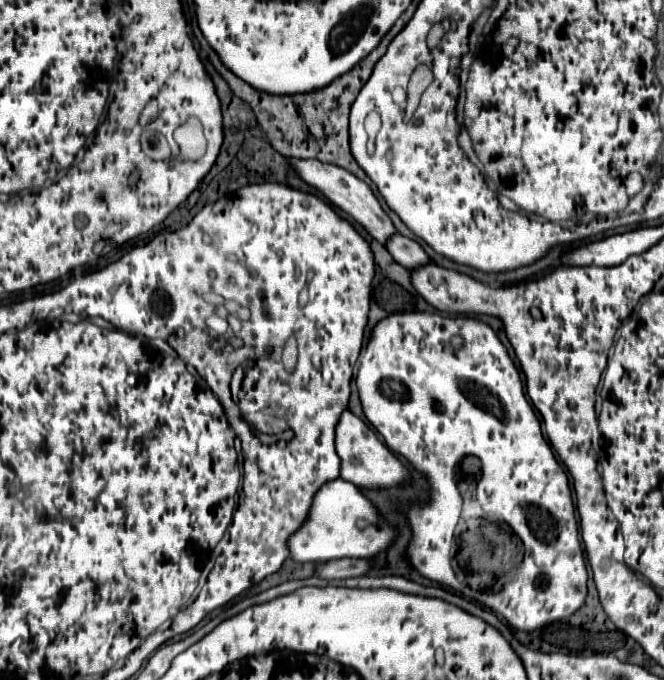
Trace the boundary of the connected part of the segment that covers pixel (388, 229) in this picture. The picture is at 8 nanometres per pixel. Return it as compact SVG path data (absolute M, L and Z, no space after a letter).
M289 158L291 168L297 172L297 176L307 182L309 186L317 188L333 206L337 206L339 210L343 210L347 216L351 216L355 222L359 222L375 240L379 240L381 244L385 244L385 240L395 234L395 226L391 224L389 216L383 212L379 200L375 198L373 190L359 178L355 178L351 172L333 166L333 164L323 164L319 160L301 160L301 158Z

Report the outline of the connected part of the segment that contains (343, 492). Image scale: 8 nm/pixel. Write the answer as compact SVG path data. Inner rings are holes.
M335 478L323 484L311 504L305 522L295 530L289 540L289 558L295 562L325 562L335 558L371 558L383 548L387 548L395 538L395 530L377 514L373 504L361 494L361 490Z

